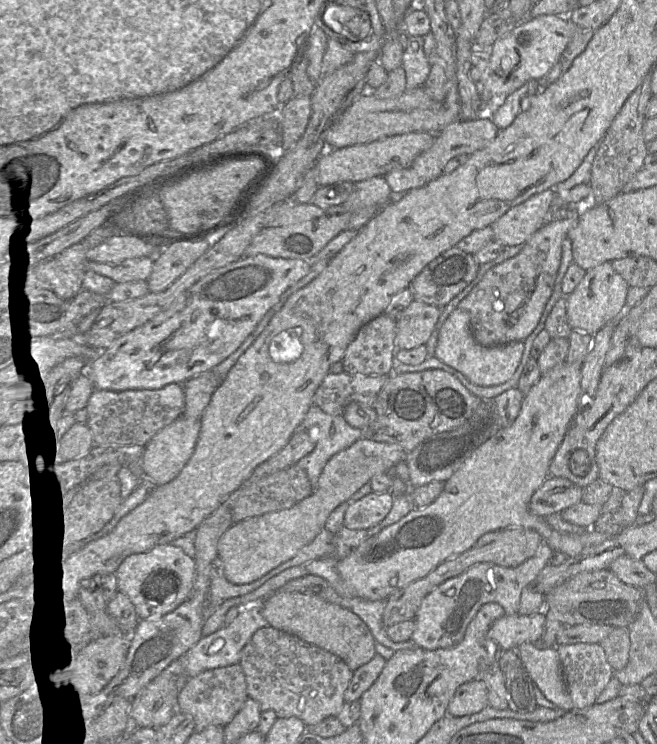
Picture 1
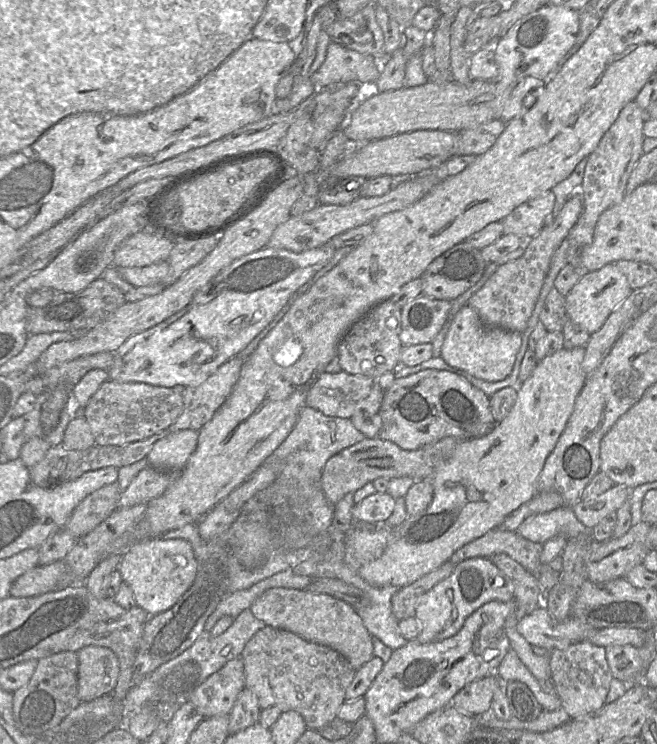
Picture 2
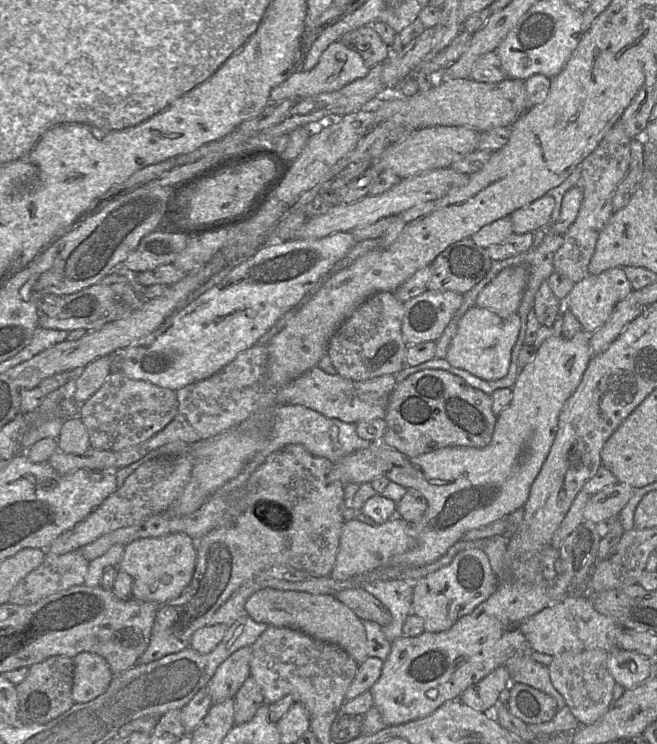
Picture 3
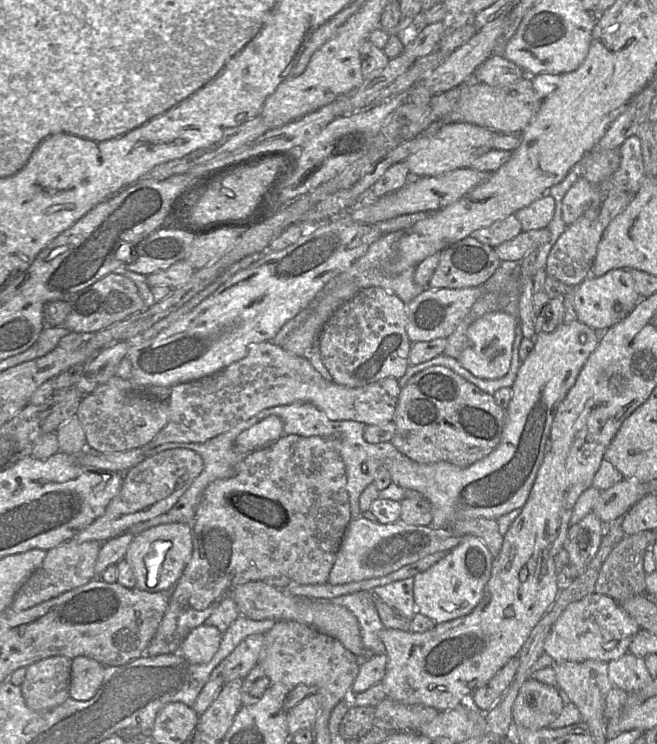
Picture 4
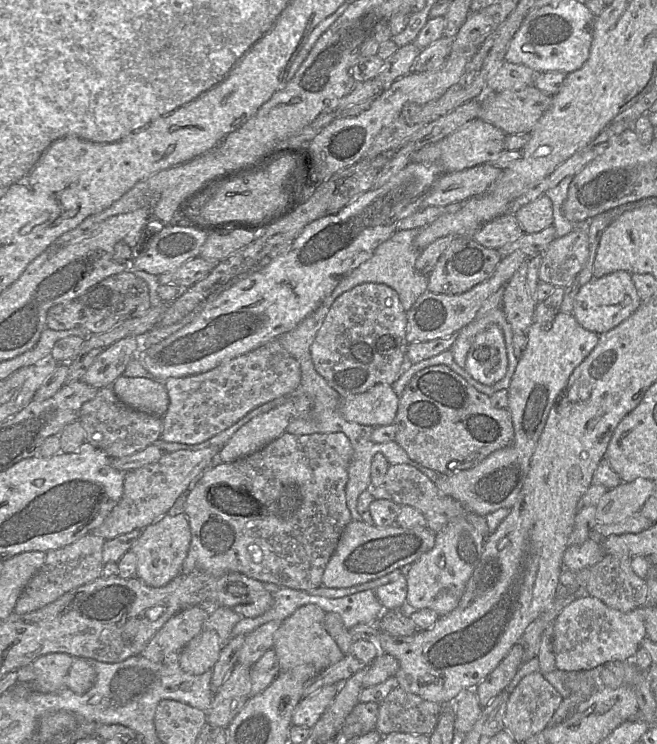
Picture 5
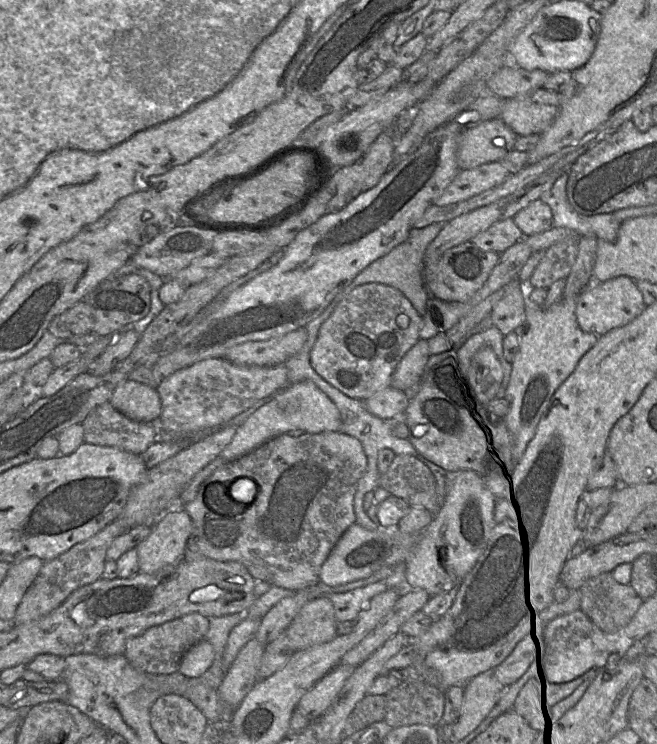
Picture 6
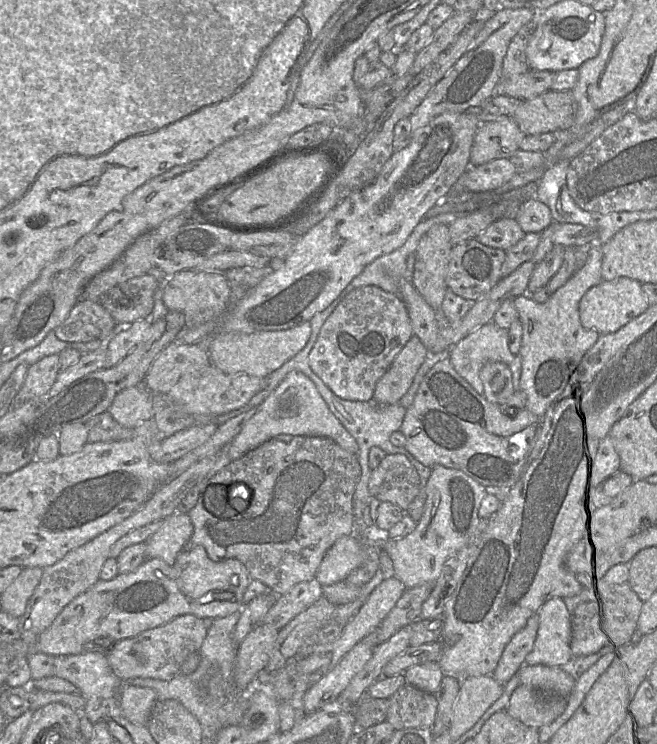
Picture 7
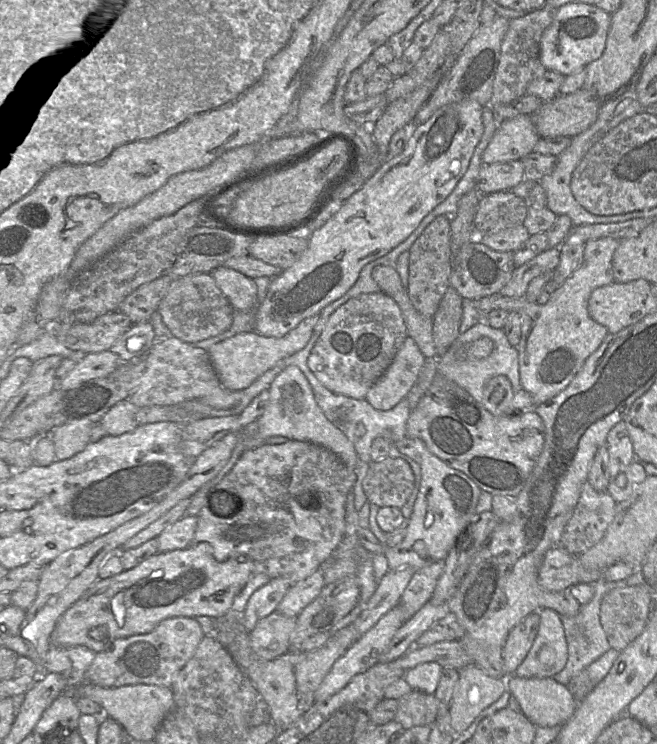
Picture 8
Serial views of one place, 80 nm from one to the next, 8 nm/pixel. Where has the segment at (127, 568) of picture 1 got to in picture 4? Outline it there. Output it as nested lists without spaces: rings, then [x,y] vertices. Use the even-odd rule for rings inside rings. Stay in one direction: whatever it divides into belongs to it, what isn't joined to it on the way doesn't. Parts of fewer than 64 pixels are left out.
[[[167,523],[151,527],[135,535],[127,548],[124,559],[133,570],[136,588],[148,592],[168,591],[173,589],[182,576],[190,561],[192,551],[191,525]]]

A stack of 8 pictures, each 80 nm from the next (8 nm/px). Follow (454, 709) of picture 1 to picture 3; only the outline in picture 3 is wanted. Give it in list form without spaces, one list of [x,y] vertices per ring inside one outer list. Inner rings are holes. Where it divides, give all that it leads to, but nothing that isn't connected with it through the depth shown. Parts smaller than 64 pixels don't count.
[[[502,665],[479,682],[465,689],[458,700],[471,709],[487,715],[495,708],[498,697],[510,682],[509,672]]]

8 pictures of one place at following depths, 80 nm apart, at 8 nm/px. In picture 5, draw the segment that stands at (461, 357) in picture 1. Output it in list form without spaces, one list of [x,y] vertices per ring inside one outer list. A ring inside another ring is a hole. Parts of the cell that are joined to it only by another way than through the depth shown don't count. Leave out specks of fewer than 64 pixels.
[[[491,325],[479,332],[468,351],[465,369],[478,382],[491,386],[500,381],[508,368],[503,332]]]

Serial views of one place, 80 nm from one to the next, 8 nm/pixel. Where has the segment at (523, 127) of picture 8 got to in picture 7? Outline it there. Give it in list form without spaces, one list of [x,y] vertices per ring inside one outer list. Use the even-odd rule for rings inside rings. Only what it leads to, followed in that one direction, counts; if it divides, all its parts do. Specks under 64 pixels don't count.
[[[511,117],[479,124],[470,151],[470,166],[510,158],[519,150],[525,137],[526,135]]]

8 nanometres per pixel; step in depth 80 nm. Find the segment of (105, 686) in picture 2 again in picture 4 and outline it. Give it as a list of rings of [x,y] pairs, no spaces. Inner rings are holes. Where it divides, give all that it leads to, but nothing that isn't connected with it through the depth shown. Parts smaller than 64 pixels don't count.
[[[77,656],[71,660],[70,698],[79,701],[91,699],[102,684],[105,666],[96,660]]]

